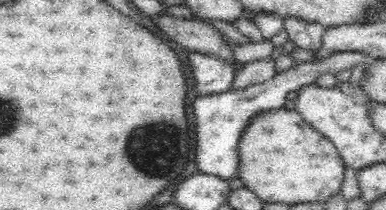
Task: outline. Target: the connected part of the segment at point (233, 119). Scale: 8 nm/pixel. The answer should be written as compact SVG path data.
M362 51L333 52L317 61L294 63L289 69L275 74L270 80L242 89L229 90L223 93L206 96L197 95L193 101L195 116L195 135L197 144L195 150L195 166L197 172L215 175L225 179L237 178L239 168L238 144L244 128L252 121L258 112L267 112L283 108L290 98L301 87L316 83L320 76L331 74L336 76L341 71L349 71L357 65L368 64Z

